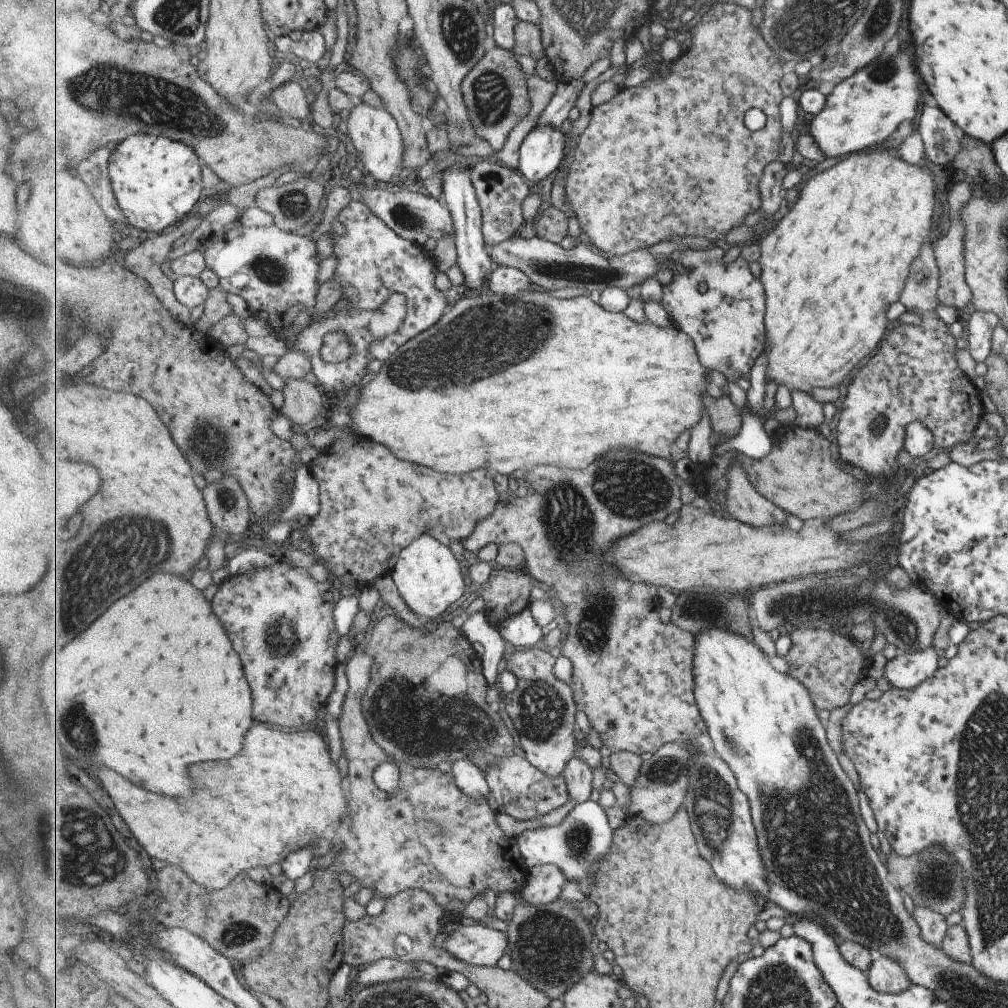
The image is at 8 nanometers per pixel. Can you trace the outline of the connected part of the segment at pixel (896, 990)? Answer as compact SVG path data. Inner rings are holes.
M873 955L869 968L865 970L868 984L878 993L901 994L909 986L909 978L905 976L903 966L899 966L893 958Z

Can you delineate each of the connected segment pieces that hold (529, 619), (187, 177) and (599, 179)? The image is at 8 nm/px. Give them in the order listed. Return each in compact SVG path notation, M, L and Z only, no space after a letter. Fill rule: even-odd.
M529 607L525 608L521 614L511 616L505 622L499 622L498 631L512 648L526 649L541 646L547 629L537 624Z
M149 133L131 135L112 152L109 170L115 196L127 217L129 228L134 231L163 232L168 227L175 227L179 220L191 216L195 204L202 200L201 162L196 150L186 142Z
M713 4L703 9L703 20L695 28L695 36L691 47L682 53L672 64L671 76L663 76L659 68L653 70L653 76L643 82L641 86L626 87L606 103L593 107L590 112L588 127L581 133L574 160L565 180L566 200L577 215L580 228L588 240L601 250L611 251L612 254L623 255L628 250L651 248L663 240L671 240L675 236L703 236L710 240L726 238L735 226L741 226L745 218L761 208L761 176L767 164L780 158L781 134L783 134L783 120L781 120L781 104L785 98L781 80L788 68L785 61L769 48L760 30L751 24L751 10L737 6L737 4ZM751 108L759 108L767 118L766 124L758 131L751 131L745 126L745 114Z

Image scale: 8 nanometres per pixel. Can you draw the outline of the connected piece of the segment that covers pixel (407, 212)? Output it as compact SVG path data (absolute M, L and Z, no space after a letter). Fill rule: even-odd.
M365 185L361 187L351 187L351 190L354 192L355 198L361 198L379 218L383 218L385 222L389 224L389 226L393 227L393 230L396 230L401 238L409 239L409 242L417 243L424 247L425 242L429 240L429 238L433 237L436 241L441 240L441 238L453 238L456 240L457 232L455 232L455 224L453 224L453 216L451 216L451 210L448 210L448 206L441 204L437 198L433 198L433 196L424 192L421 188L405 188L400 191L395 191L391 187L388 186L378 186L378 188L374 188L373 185Z

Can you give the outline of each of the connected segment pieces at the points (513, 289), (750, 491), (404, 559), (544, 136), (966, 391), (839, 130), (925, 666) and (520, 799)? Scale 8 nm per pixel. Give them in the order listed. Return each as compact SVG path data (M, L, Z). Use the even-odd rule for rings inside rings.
M510 266L497 267L487 282L493 293L508 297L515 297L522 292L527 292L529 284L533 284L533 282L525 271Z
M735 462L729 468L729 490L727 490L728 518L757 527L785 526L788 513L768 498L761 496L751 484L745 468Z
M431 530L431 534L427 532L421 534L421 538L417 538L413 544L409 544L401 551L391 574L406 606L421 618L434 621L437 616L447 612L447 608L452 609L451 604L455 602L463 604L461 596L465 594L467 588L463 570L457 558L453 556L451 548L436 539L434 530Z
M534 126L520 150L518 169L538 185L563 165L568 147L566 132L553 126Z
M923 314L919 325L897 323L883 336L883 342L865 364L855 371L847 386L837 425L835 438L837 458L851 466L861 468L872 478L882 477L883 484L893 482L895 458L903 450L905 426L909 422L922 422L933 436L934 451L948 452L957 442L973 441L973 432L981 419L978 391L969 378L957 367L955 347L959 345L951 334L948 325L936 314Z
M911 36L897 48L893 56L877 56L867 66L837 83L825 98L825 104L812 116L810 135L824 158L835 158L869 149L895 132L895 128L909 120L916 122L919 106L919 80L913 76Z
M925 648L917 652L898 652L883 668L883 678L894 689L909 690L921 684L940 663L934 648Z
M525 753L513 754L501 760L495 760L486 772L486 779L490 788L489 804L497 813L512 815L515 819L530 820L549 814L552 810L567 804L569 792L565 775L551 778L539 768L535 768Z

